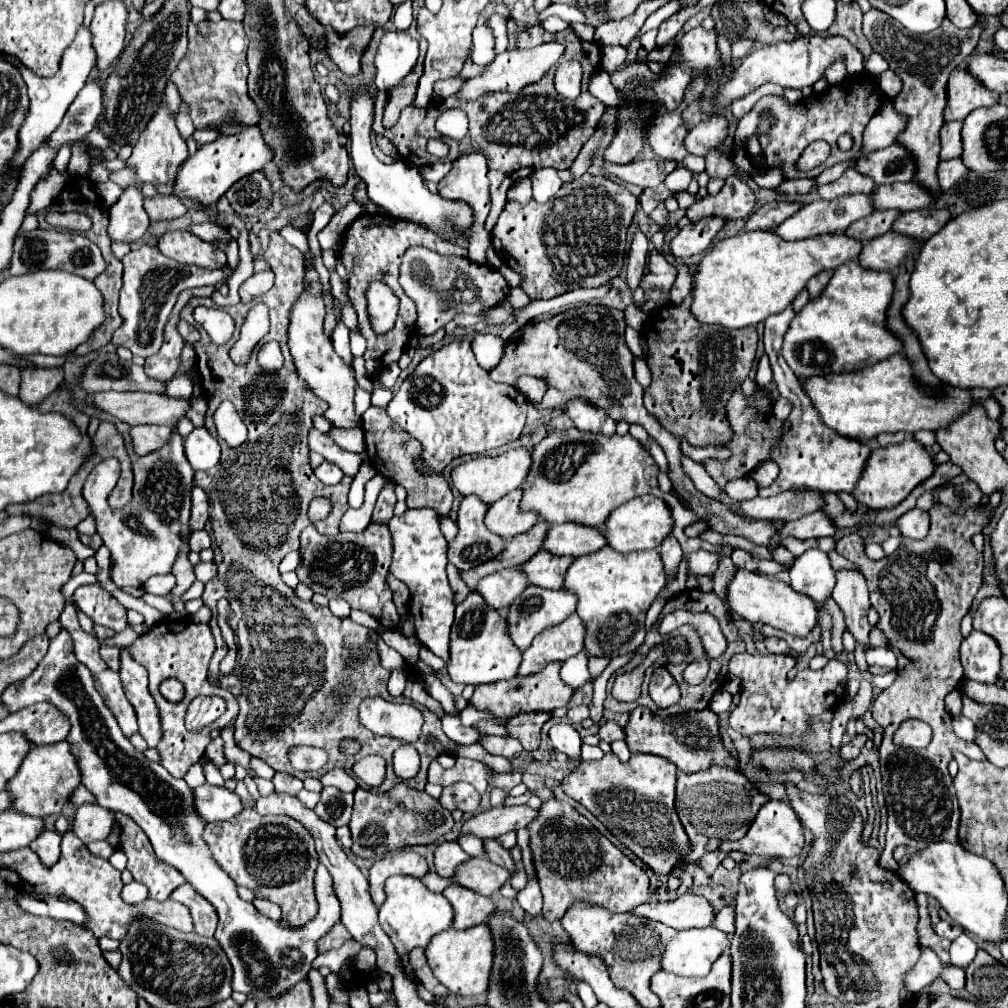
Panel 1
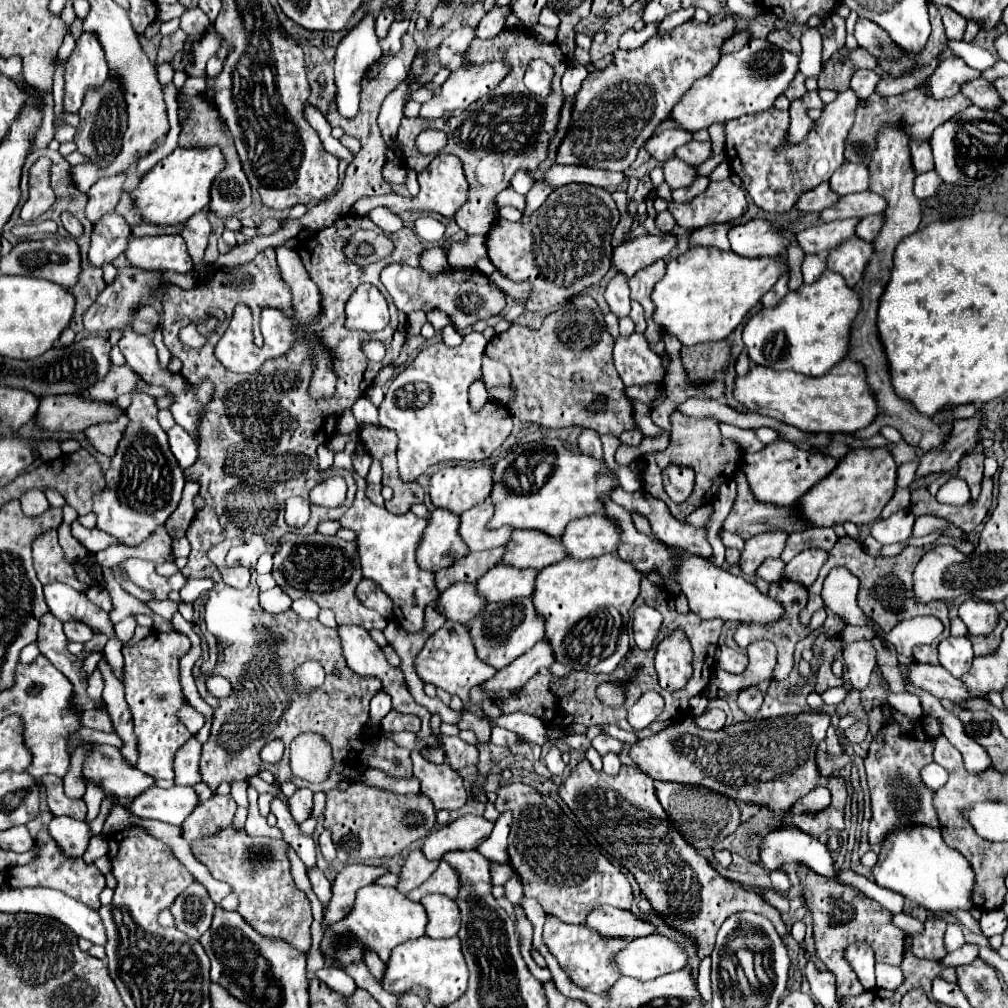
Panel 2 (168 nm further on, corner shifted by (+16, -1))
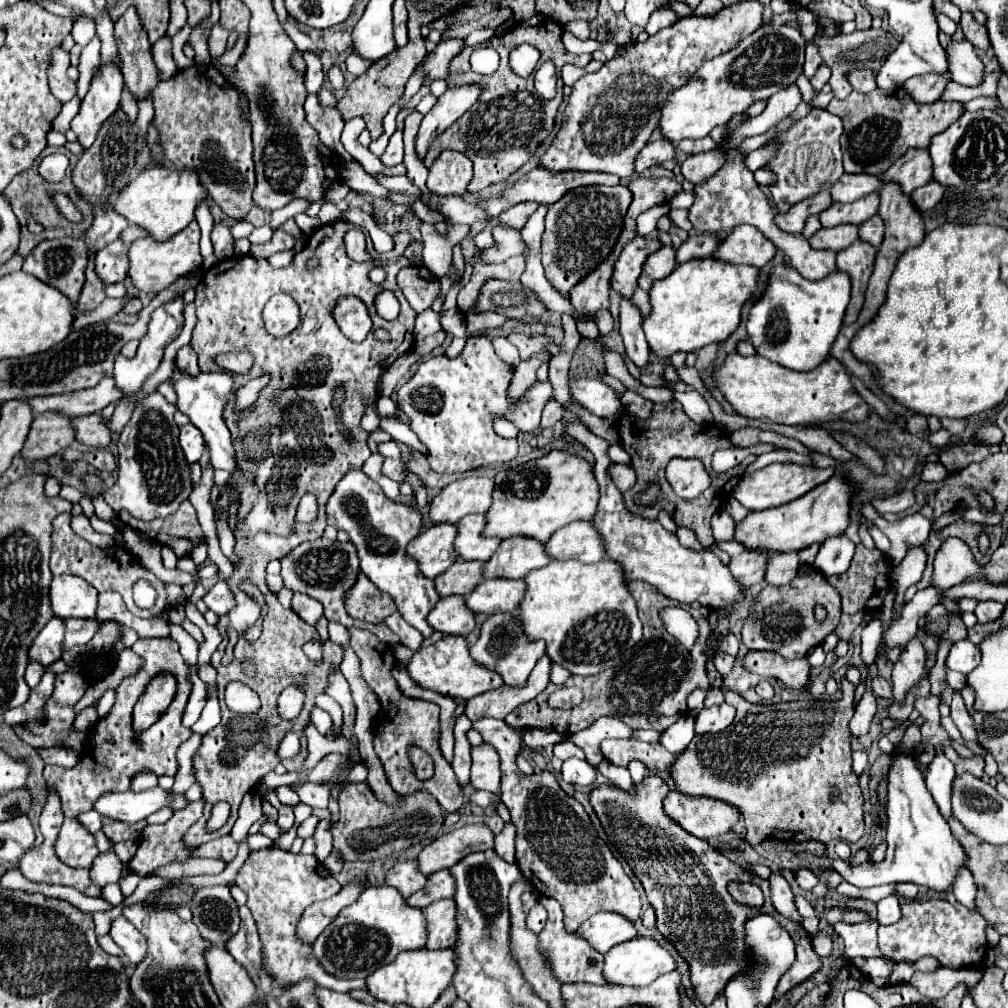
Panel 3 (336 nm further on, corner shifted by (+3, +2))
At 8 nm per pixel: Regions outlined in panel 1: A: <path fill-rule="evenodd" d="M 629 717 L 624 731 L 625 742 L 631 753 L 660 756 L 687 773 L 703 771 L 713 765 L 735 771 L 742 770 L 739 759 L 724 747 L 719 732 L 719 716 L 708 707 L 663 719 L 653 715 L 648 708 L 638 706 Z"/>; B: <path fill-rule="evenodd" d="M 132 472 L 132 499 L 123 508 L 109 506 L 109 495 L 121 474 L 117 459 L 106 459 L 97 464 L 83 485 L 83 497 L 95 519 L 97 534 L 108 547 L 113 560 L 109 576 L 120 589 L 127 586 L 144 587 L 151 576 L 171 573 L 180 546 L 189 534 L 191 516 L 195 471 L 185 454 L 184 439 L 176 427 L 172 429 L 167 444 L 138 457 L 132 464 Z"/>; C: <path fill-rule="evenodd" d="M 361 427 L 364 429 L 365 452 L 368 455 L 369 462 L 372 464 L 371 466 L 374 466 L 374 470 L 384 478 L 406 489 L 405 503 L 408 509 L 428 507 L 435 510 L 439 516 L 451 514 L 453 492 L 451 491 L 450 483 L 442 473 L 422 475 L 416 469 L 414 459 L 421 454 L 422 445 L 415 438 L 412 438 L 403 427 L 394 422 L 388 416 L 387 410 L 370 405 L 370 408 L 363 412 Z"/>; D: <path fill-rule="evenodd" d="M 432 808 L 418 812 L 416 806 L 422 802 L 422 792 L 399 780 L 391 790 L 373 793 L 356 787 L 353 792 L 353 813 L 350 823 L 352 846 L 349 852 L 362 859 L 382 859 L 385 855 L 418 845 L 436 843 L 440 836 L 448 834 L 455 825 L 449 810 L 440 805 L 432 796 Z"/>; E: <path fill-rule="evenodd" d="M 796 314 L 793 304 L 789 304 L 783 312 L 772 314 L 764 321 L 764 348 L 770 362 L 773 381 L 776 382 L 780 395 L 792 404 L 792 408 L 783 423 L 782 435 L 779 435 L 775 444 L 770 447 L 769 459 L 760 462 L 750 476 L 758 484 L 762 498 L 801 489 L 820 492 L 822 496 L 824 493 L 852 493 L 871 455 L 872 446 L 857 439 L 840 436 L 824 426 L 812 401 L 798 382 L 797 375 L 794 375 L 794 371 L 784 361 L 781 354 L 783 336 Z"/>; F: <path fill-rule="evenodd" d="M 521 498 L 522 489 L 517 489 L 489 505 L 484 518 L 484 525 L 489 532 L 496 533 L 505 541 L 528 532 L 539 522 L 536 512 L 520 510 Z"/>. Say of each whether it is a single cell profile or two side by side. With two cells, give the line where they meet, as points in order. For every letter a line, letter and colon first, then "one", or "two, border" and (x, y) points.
A: one
B: one
C: one
D: one
E: two, border (769, 459), (779, 469), (777, 476), (774, 481), (759, 488)
F: one

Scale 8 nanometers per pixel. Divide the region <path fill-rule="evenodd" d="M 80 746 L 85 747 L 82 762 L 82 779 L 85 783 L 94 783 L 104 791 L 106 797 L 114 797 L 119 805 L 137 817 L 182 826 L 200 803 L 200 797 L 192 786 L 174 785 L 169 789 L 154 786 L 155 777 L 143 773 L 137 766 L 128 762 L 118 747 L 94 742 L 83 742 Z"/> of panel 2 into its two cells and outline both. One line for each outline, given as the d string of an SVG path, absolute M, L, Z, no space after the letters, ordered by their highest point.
M80 743L85 747L84 759L82 762L82 779L85 783L94 783L96 787L100 787L104 791L106 797L114 797L119 805L125 807L126 810L135 802L137 797L143 796L155 784L155 777L151 777L143 773L137 766L128 762L124 754L120 752L120 748L112 745L104 745L104 743Z
M174 785L169 789L153 786L137 797L127 811L137 817L182 826L200 803L192 786Z

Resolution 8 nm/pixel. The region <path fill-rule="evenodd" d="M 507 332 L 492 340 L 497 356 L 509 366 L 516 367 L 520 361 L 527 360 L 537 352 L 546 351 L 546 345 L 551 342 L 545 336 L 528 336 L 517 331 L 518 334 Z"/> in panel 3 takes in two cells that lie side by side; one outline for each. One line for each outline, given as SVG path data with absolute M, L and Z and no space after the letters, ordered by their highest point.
M517 331L518 334L510 334L511 332L507 332L506 338L518 348L520 361L531 358L537 352L546 351L546 345L551 342L545 336L528 336L520 331Z
M506 334L499 336L492 340L494 349L497 356L505 363L509 363L509 366L516 367L520 363L520 354L518 348L506 338Z

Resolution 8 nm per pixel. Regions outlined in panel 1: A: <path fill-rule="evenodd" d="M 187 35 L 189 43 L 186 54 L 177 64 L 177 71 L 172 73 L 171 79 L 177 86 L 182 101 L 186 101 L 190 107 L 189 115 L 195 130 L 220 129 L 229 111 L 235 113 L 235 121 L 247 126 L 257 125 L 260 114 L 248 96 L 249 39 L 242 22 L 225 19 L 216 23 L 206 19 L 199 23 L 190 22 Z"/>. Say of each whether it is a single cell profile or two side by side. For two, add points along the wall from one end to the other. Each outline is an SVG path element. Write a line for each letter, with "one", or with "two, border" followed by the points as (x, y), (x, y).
A: one

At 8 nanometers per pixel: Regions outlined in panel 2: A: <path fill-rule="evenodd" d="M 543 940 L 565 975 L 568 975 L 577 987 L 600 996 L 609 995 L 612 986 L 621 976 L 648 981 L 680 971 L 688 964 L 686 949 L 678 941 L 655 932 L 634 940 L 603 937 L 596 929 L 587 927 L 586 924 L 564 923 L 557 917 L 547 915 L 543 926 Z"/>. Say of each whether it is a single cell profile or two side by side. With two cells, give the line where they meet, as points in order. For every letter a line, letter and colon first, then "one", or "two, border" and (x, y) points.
A: two, border (631, 940), (614, 958), (615, 966), (621, 975)

